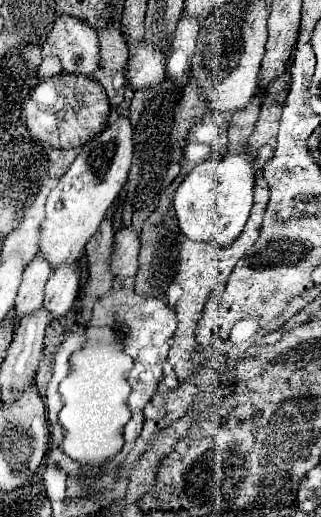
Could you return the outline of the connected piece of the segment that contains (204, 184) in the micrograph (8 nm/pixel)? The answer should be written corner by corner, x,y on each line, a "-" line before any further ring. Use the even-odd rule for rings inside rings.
246,148
238,152
226,152
222,160
208,158
202,164
196,164
174,194
174,208
180,230
190,240
210,242
216,246
230,244
236,236
240,236
250,216
254,182
256,182
256,162

